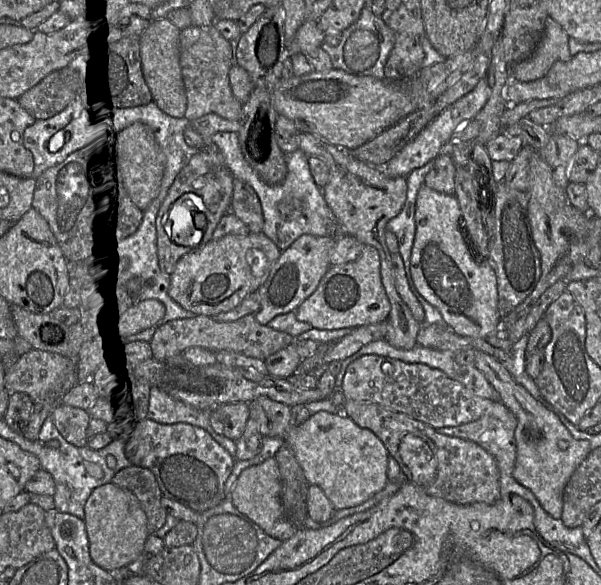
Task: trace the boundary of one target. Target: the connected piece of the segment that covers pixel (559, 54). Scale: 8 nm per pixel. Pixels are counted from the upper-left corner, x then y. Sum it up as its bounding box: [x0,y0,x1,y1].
[511,16,572,82]

